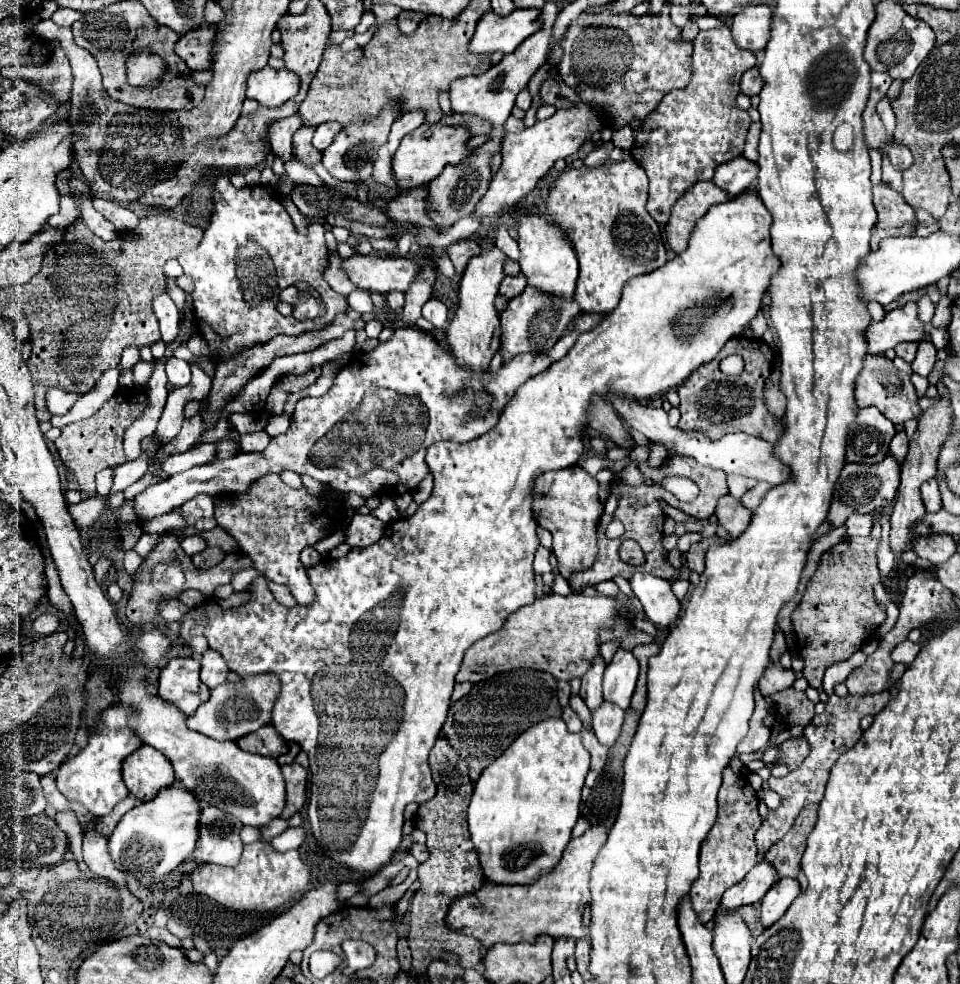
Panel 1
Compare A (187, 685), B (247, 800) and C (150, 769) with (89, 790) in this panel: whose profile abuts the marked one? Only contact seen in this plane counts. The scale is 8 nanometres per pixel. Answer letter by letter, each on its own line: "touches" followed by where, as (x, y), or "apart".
A: apart
B: touches (130, 725)
C: touches (121, 768)

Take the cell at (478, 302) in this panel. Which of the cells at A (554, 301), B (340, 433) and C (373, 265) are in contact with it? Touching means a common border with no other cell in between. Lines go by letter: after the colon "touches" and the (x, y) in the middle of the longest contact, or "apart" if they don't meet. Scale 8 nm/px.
A: touches (500, 330)
B: touches (460, 365)
C: apart

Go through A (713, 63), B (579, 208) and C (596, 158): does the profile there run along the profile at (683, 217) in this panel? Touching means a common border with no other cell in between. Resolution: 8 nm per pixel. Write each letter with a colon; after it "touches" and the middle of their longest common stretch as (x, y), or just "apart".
A: touches (681, 196)
B: touches (664, 240)
C: apart

